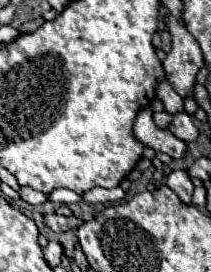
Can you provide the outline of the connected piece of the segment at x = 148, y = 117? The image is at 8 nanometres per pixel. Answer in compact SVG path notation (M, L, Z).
M149 106L141 108L137 114L137 120L133 124L133 136L147 148L153 148L155 152L165 152L171 158L181 158L185 154L185 142L177 140L169 130L159 128L153 122L153 110Z

